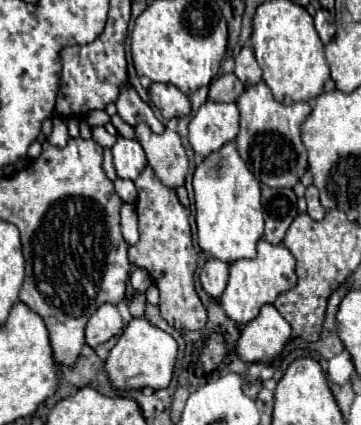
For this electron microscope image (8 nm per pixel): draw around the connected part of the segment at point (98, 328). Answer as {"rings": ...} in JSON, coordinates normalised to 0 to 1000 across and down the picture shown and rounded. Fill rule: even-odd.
{"rings":[[[291,713],[247,751],[247,760],[235,769],[235,802],[247,816],[269,816],[269,812],[302,802],[335,774],[341,774],[341,755],[335,755],[324,722],[307,713]]]}

